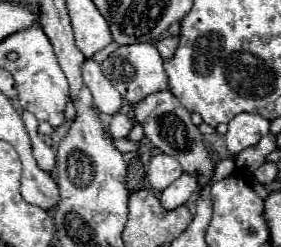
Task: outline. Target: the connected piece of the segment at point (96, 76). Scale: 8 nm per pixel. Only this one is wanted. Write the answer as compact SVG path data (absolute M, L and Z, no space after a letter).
M88 59L82 67L82 77L88 89L94 95L94 105L98 107L100 113L106 115L116 115L122 109L122 97L120 93L108 83L108 79L102 75L100 65L94 59Z

